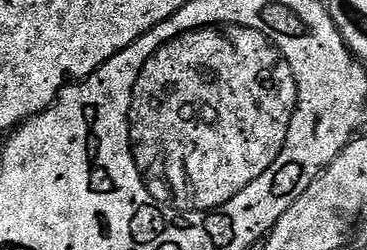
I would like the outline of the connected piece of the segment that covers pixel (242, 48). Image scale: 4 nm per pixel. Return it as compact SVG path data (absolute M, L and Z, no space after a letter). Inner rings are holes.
M217 22L204 28L192 28L192 32L184 32L175 38L166 38L166 42L158 42L158 46L154 46L154 50L146 54L142 66L138 66L138 74L134 74L134 86L130 86L130 106L126 106L126 146L136 160L134 174L140 174L142 186L154 206L159 206L172 215L178 214L178 218L197 216L205 220L216 216L226 205L233 204L233 196L241 194L253 181L260 180L260 176L264 176L264 172L268 172L268 168L276 164L276 156L280 156L284 148L294 109L297 107L296 76L292 76L288 60L284 60L282 53L274 47L268 36L264 36L264 32L256 32L256 28L240 24Z

